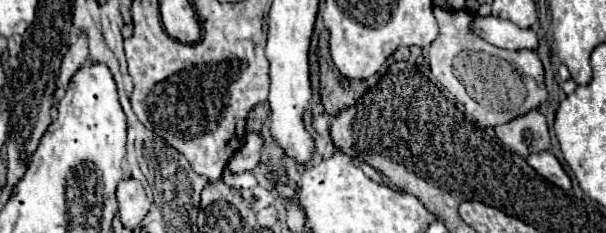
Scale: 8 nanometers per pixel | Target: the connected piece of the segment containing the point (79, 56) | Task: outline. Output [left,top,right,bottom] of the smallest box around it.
[54,32,88,106]

